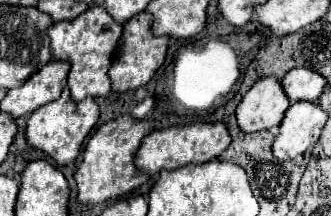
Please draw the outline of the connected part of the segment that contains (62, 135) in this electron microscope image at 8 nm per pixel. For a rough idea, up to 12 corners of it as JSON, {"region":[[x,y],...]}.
{"region":[[56,101],[30,115],[24,137],[58,165],[76,161],[98,105]]}

